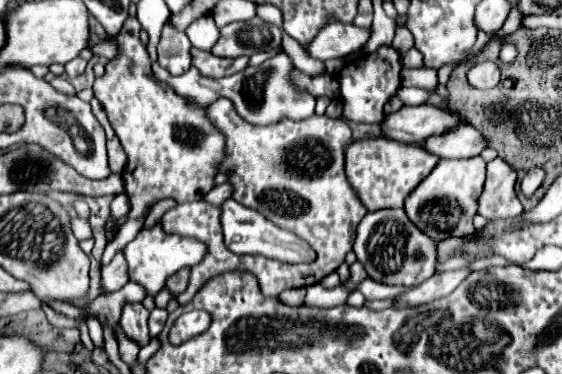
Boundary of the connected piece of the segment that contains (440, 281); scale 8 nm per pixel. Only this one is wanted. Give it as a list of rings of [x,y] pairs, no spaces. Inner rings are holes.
[[[460,268],[460,270],[452,270],[452,272],[444,272],[444,274],[434,274],[432,278],[428,278],[424,284],[396,296],[396,308],[404,308],[408,304],[424,304],[424,302],[432,302],[438,298],[448,296],[450,292],[454,292],[458,288],[458,284],[470,274],[470,268]]]

